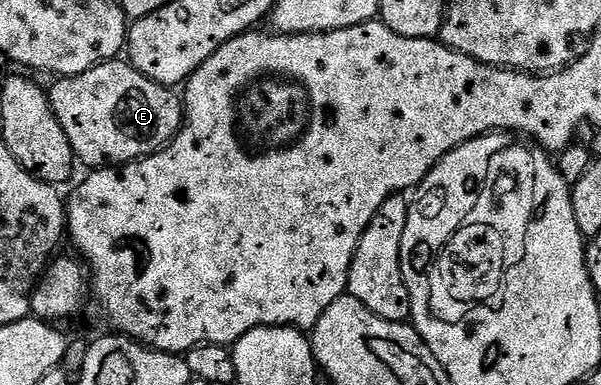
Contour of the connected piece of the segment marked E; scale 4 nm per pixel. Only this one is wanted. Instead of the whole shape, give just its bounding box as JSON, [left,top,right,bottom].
[49,60,184,170]

